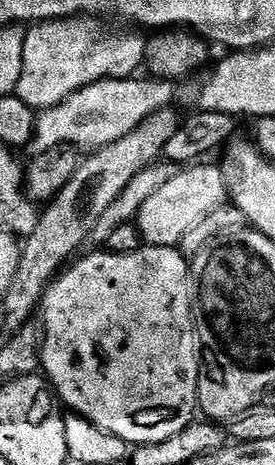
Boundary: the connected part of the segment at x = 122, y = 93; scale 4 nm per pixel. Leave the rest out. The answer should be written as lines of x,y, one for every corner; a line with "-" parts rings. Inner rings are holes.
143,76
103,78
89,84
36,117
35,134
29,143
30,153
49,152
49,148
58,146
74,146
80,152
94,152
109,144
117,144
121,136
129,136
129,132
133,132
133,128
141,125
146,118
159,110
168,109
175,98
175,90
176,83
148,80

